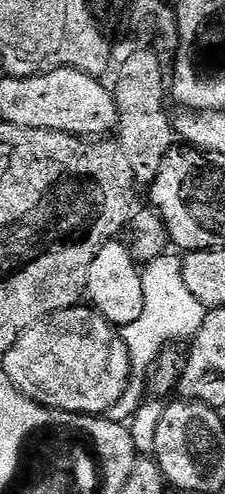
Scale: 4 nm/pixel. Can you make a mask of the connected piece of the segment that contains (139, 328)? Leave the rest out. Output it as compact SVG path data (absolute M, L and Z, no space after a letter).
M168 252L144 265L142 269L142 310L137 320L122 327L123 342L130 354L131 383L126 386L121 400L108 411L107 418L113 422L131 419L147 398L147 374L161 351L170 347L175 340L193 338L204 323L208 309L193 296L185 285L182 259Z

